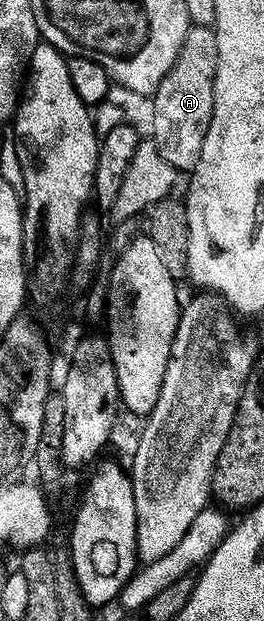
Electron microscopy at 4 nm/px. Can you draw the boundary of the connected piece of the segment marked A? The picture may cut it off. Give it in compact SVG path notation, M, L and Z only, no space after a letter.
M191 26L172 69L168 69L164 81L160 81L154 90L154 116L150 119L150 127L154 130L152 142L160 157L164 157L164 161L168 161L168 165L172 165L179 173L193 171L196 161L200 161L204 133L208 133L208 125L212 121L217 64L218 50L213 26Z

